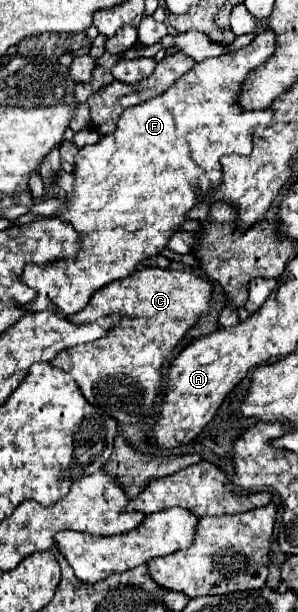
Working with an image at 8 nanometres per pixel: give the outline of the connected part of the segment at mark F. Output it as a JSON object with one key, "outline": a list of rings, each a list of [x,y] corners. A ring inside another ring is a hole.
{"outline":[[[262,31],[252,39],[252,43],[240,51],[224,53],[220,57],[204,59],[192,67],[184,77],[180,77],[162,95],[124,109],[116,123],[116,131],[100,137],[96,145],[86,145],[74,157],[74,189],[66,193],[66,205],[56,209],[52,217],[70,223],[80,237],[80,251],[76,259],[52,261],[48,265],[26,265],[22,281],[28,283],[38,295],[24,309],[42,311],[56,305],[56,313],[62,317],[74,315],[88,299],[102,287],[116,279],[132,275],[138,265],[152,255],[158,255],[166,247],[170,235],[186,221],[184,215],[198,203],[192,185],[200,185],[204,191],[218,185],[222,179],[220,157],[226,153],[250,155],[252,153],[252,133],[256,127],[264,127],[272,119],[270,109],[244,111],[238,105],[238,93],[246,75],[258,65],[266,63],[276,49],[274,33]]]}

